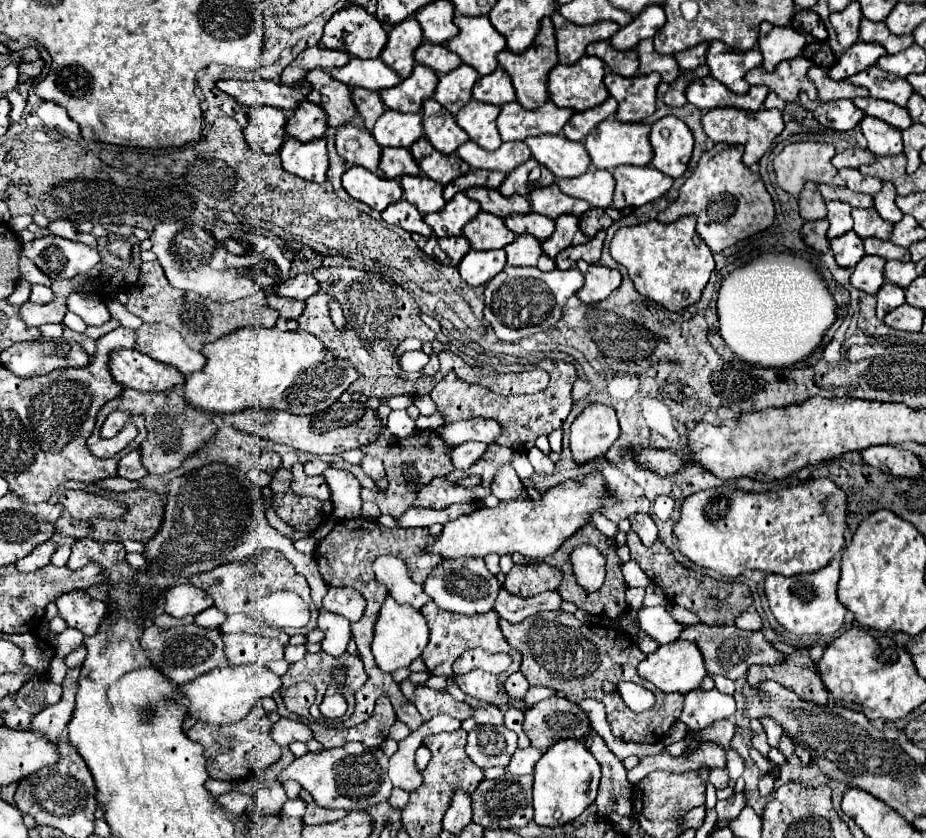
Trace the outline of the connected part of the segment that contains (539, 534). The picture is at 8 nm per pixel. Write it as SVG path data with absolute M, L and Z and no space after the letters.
M589 474L583 482L565 480L543 494L541 502L499 502L495 508L481 508L447 522L441 534L433 544L425 546L423 552L439 554L443 560L485 558L491 552L499 556L521 552L529 562L543 562L543 558L553 556L571 534L587 524L593 512L609 504L611 500L605 496L605 482L599 474Z

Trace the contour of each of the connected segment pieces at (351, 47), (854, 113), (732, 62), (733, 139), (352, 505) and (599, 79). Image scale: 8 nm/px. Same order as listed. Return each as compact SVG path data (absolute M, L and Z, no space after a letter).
M349 6L333 14L319 42L323 48L343 50L357 58L377 58L387 44L387 32L379 20L361 6Z
M803 92L799 94L803 106L819 120L825 128L833 130L853 130L861 120L863 112L853 104L853 100L837 100L837 102L821 102L821 100L809 100L809 96Z
M715 40L711 42L707 52L707 66L711 70L711 76L735 94L745 94L749 90L745 74L761 64L763 56L757 48L753 48L751 52L733 52L731 48L727 48L727 44Z
M717 108L709 110L701 118L705 134L713 142L727 142L727 144L741 144L744 148L743 163L745 166L751 166L759 162L759 158L769 150L771 142L783 132L783 116L779 110L767 110L761 108L757 112L747 112L747 110L735 110L735 108Z
M331 466L323 472L323 476L331 488L333 516L340 520L360 517L362 499L359 494L359 480L349 470L339 470Z
M583 56L573 66L557 64L549 74L549 98L575 112L595 108L609 98L603 76L605 64L595 56Z

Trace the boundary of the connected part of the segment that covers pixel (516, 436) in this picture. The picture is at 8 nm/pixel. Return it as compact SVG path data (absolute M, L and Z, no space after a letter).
M549 360L549 374L549 386L543 392L531 396L499 396L483 386L471 386L465 380L457 378L453 372L449 372L435 384L435 388L431 390L431 398L437 404L437 410L445 418L445 422L457 422L475 416L499 420L503 424L503 436L497 440L497 444L509 446L515 452L527 452L535 446L537 436L551 434L553 430L561 428L573 404L571 386L577 380L575 366L563 360Z

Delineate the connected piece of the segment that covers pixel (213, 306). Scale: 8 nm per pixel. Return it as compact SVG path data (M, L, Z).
M159 262L141 264L137 284L131 288L129 300L127 300L125 306L127 306L127 310L131 314L139 316L147 324L163 322L163 324L175 328L177 332L181 332L181 336L187 340L187 344L193 350L201 350L205 344L209 344L209 342L213 342L213 340L217 340L217 338L221 338L225 334L231 334L231 332L235 332L239 328L245 328L245 326L255 324L255 326L263 326L263 328L273 328L277 318L279 318L279 314L275 310L267 308L267 300L265 300L261 290L247 296L247 298L235 300L235 302L211 302L207 298L197 296L195 292L175 290L167 282Z

